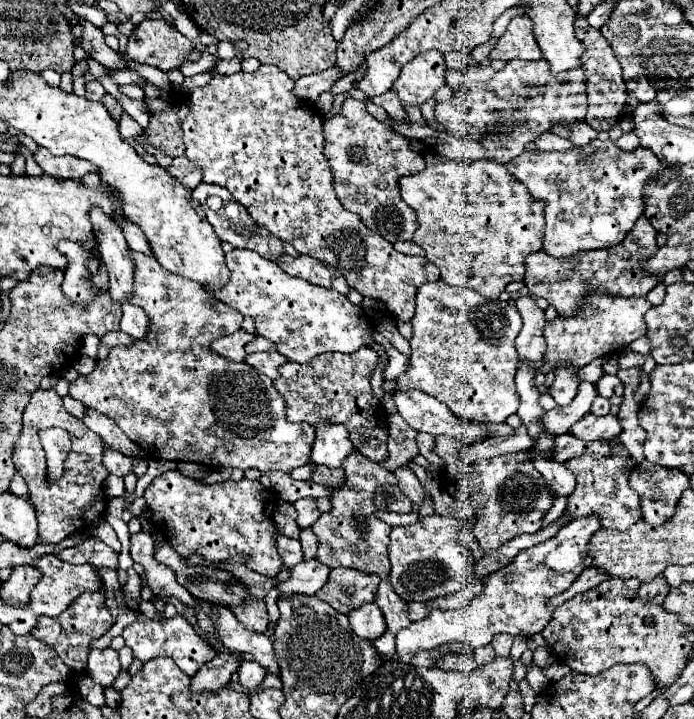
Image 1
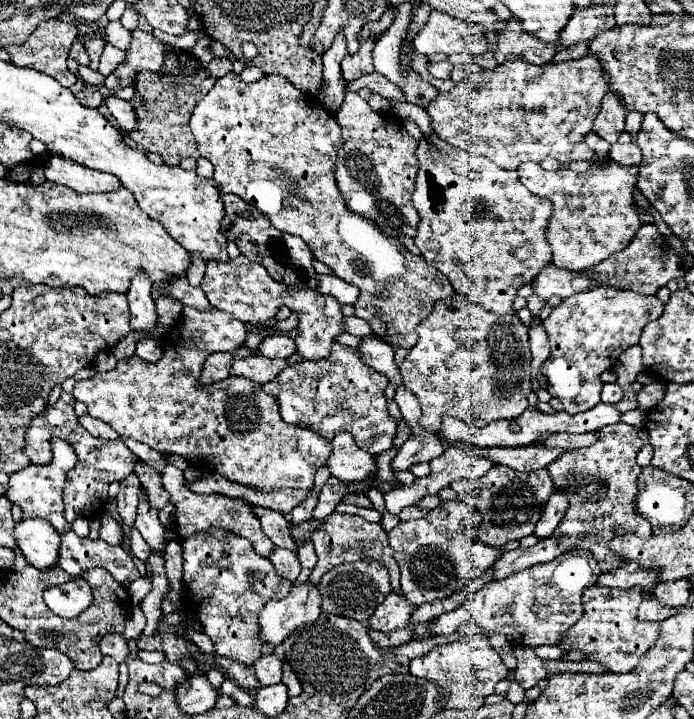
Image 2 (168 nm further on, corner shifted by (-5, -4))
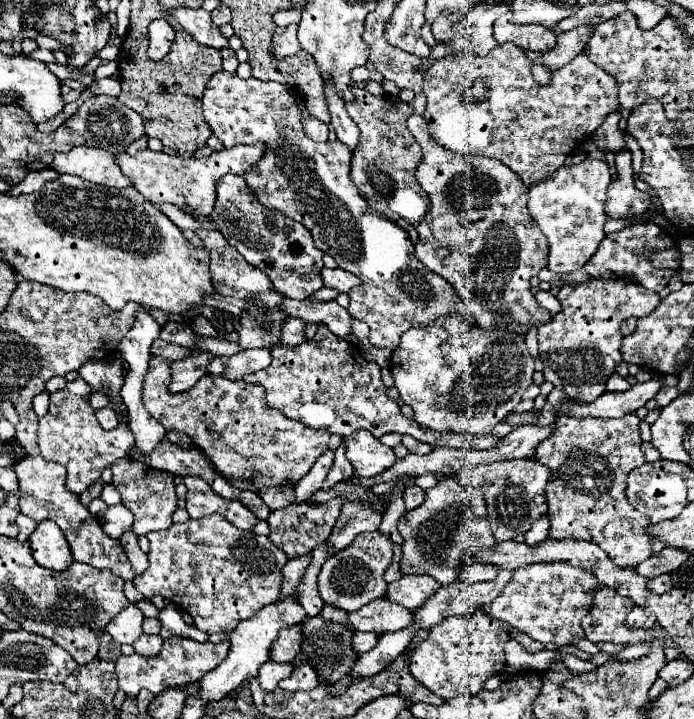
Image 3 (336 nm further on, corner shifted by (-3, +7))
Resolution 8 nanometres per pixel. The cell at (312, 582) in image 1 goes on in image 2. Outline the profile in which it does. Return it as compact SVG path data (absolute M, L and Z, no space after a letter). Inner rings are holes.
M303 583L291 587L285 599L271 599L259 613L259 639L271 647L281 645L295 629L313 623L321 615L319 587Z

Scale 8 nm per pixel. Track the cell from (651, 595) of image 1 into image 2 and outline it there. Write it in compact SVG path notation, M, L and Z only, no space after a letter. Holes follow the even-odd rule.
M643 599L639 611L637 611L637 619L639 621L655 621L655 623L661 623L665 621L667 617L671 615L671 609L657 603L655 599Z

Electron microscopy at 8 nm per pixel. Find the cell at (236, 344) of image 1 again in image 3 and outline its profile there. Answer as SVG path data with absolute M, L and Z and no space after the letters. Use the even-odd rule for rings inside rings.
M193 350L187 358L171 364L171 392L185 392L189 390L199 378L207 374L207 364L215 356L203 350Z

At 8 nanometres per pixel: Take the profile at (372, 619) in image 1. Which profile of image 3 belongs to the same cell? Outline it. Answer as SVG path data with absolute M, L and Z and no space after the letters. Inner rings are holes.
M403 576L397 582L391 582L387 586L385 598L401 604L403 608L415 610L419 608L435 590L439 588L439 584L431 578L431 576Z

